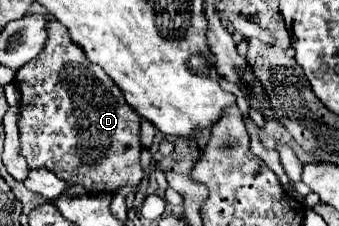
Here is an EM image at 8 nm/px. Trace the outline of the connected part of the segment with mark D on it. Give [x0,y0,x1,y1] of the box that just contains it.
[16,19,142,195]

